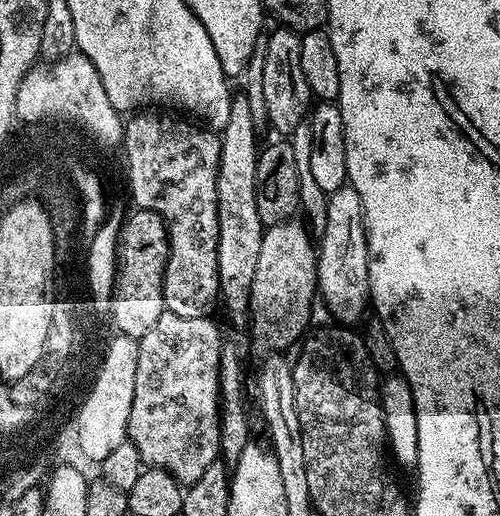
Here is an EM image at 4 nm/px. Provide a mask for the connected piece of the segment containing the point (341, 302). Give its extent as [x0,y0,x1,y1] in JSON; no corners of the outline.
[317,184,370,327]

